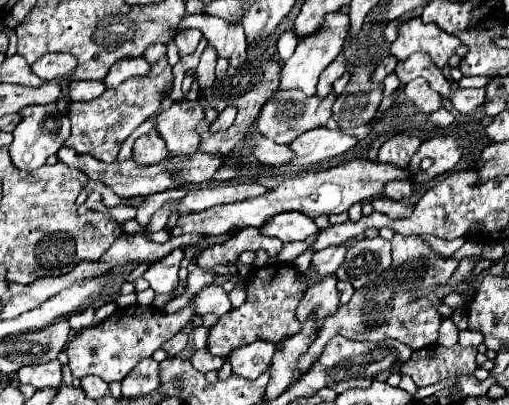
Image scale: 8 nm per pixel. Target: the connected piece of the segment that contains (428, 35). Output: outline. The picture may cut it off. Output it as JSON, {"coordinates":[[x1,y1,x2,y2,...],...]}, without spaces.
{"coordinates":[[413,18,399,28,397,40,391,44,391,54,397,60,407,60,415,52,425,52,443,70,459,46,459,38,443,32,435,24,423,24,421,18]]}

